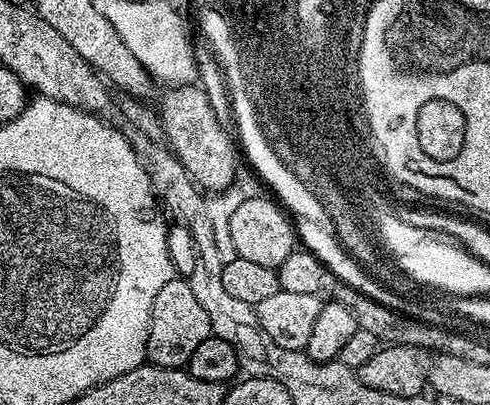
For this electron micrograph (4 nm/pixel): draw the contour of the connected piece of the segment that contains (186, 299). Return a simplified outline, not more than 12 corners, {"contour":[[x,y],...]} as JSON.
{"contour":[[186,278],[153,300],[147,359],[186,368],[212,338]]}

